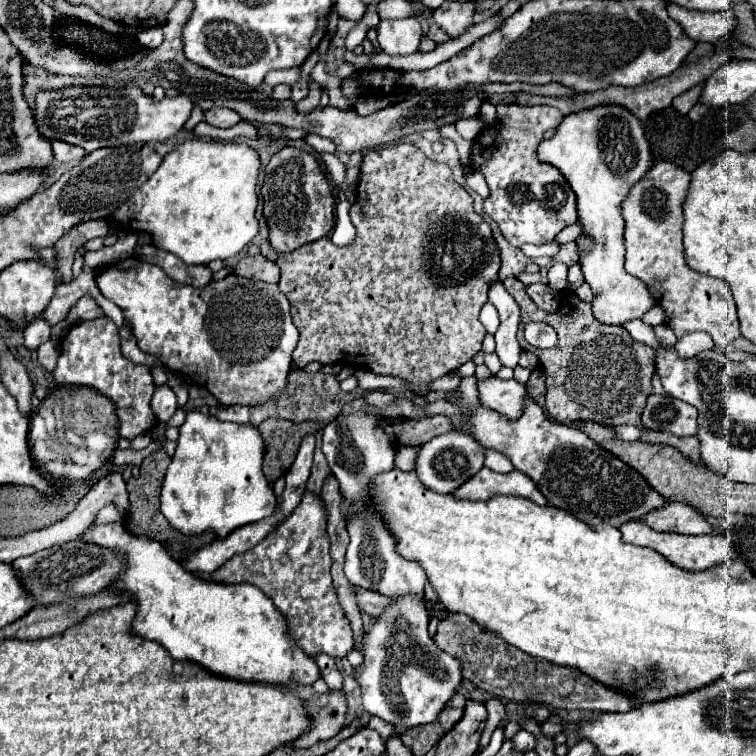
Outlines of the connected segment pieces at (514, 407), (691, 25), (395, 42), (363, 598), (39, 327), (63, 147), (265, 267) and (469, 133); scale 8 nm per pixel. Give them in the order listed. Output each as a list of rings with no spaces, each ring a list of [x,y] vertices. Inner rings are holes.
[[[490,377],[488,381],[478,381],[480,399],[486,407],[498,411],[510,421],[520,419],[524,409],[524,395],[528,393],[526,387],[514,379],[502,381],[498,377]]]
[[[668,3],[668,15],[682,25],[682,29],[690,35],[690,39],[708,43],[716,43],[720,37],[728,35],[738,23],[732,11],[726,13],[690,11],[674,3]]]
[[[416,17],[380,21],[378,29],[378,45],[388,55],[410,55],[418,51],[418,43],[422,37],[422,27]]]
[[[354,587],[354,593],[356,593],[356,601],[358,601],[360,611],[368,613],[370,617],[378,615],[382,609],[388,607],[388,599],[384,599],[382,595],[378,595],[378,593],[374,593],[374,591],[366,591],[366,589]]]
[[[40,317],[36,321],[32,321],[26,329],[24,329],[24,347],[30,351],[36,351],[40,343],[46,343],[50,339],[50,325]]]
[[[52,141],[52,149],[54,149],[54,159],[56,163],[70,163],[70,161],[80,161],[86,151],[80,147],[70,147],[68,143],[62,141]]]
[[[262,255],[256,257],[242,257],[234,269],[240,277],[248,277],[254,281],[264,281],[264,283],[278,283],[280,281],[280,269],[276,263],[266,261]]]
[[[470,117],[470,119],[458,119],[458,121],[454,123],[454,127],[456,127],[456,131],[458,131],[464,139],[474,139],[474,137],[478,135],[482,123],[480,123],[478,117]]]

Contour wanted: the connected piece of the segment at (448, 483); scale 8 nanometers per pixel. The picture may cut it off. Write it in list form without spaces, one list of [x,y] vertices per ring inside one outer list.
[[[450,431],[422,445],[422,451],[416,461],[416,475],[428,489],[436,493],[454,493],[482,467],[484,467],[484,447],[480,447],[480,443],[466,433]]]

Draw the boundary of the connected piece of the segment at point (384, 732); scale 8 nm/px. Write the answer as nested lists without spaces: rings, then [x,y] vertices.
[[[372,716],[366,727],[378,732],[384,742],[394,733],[394,726],[386,723],[377,716]]]

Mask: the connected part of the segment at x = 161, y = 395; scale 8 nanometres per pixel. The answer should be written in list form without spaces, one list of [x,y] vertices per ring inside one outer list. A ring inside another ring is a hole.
[[[162,385],[154,391],[154,397],[152,397],[152,411],[154,415],[166,423],[170,421],[170,417],[176,413],[178,409],[178,403],[176,403],[176,395],[174,391],[168,387],[168,385]]]

